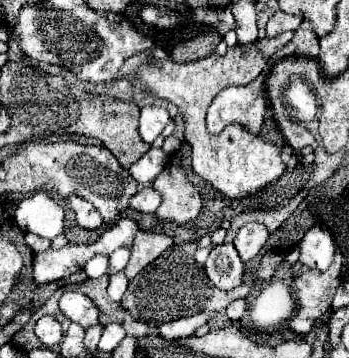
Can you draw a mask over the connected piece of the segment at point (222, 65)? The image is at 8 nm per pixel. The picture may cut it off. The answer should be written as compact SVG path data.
M283 32L275 38L267 36L263 40L255 40L253 44L247 46L237 44L229 48L225 56L211 54L207 58L187 64L177 64L173 60L159 60L141 66L137 70L137 80L135 80L137 88L177 104L177 108L185 118L185 142L189 142L193 148L193 170L203 180L207 180L213 188L223 192L227 198L241 199L259 192L261 188L265 188L285 172L285 164L281 160L281 148L277 148L275 144L267 144L259 136L249 136L249 132L239 124L227 126L217 136L209 134L205 126L207 108L223 88L245 86L253 78L257 78L263 72L263 68L269 64L271 56L279 48L283 48L291 38L293 32Z

